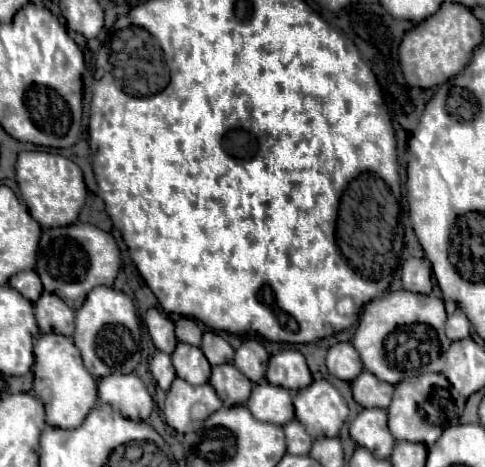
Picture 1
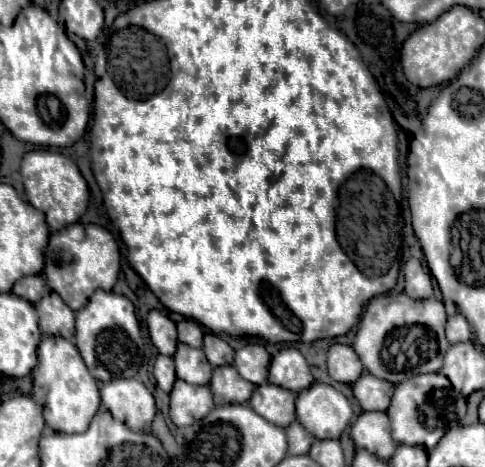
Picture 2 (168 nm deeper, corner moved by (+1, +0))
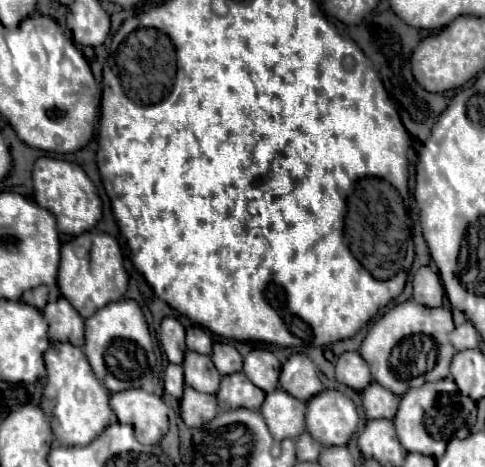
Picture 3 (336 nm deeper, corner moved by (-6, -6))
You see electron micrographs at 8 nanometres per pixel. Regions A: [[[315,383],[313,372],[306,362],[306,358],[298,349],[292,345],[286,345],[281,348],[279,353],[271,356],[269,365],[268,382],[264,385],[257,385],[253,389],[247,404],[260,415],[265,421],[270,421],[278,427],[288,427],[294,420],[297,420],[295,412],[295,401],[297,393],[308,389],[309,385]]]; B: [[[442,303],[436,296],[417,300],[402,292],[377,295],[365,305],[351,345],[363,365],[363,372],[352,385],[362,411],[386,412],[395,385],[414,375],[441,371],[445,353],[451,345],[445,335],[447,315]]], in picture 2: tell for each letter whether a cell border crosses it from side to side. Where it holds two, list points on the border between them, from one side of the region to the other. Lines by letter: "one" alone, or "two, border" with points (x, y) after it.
A: two, border (268, 382), (278, 384), (296, 393)
B: two, border (363, 370), (368, 370), (373, 375), (380, 379), (385, 379), (394, 385)

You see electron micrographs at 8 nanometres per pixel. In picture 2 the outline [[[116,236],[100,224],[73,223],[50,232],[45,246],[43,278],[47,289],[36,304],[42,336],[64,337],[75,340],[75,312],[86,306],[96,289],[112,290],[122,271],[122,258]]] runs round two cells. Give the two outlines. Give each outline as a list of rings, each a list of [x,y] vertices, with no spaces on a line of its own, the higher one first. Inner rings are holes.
[[[73,223],[50,232],[45,246],[43,278],[47,289],[52,290],[64,301],[68,308],[78,312],[86,306],[88,298],[96,289],[112,290],[122,271],[122,258],[116,236],[100,224]]]
[[[46,289],[34,306],[42,336],[64,337],[70,342],[75,340],[75,312],[64,304],[58,293]]]

